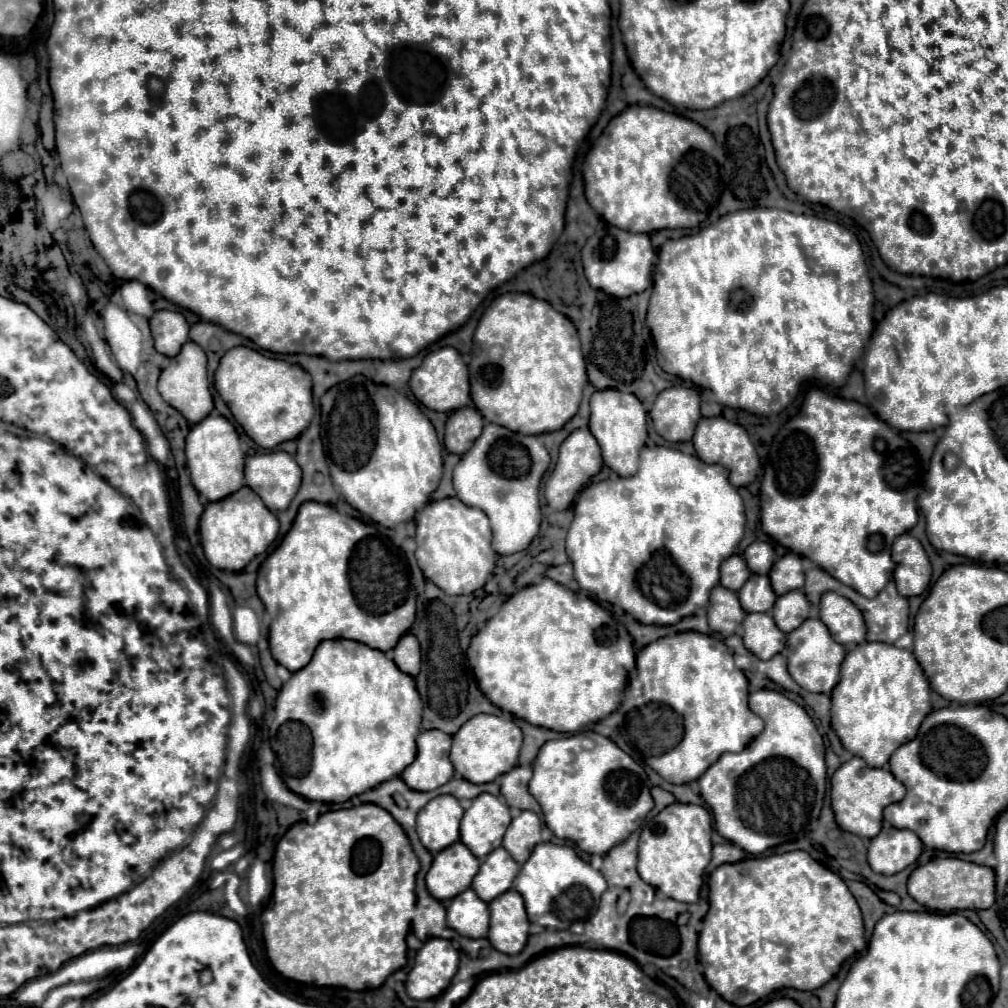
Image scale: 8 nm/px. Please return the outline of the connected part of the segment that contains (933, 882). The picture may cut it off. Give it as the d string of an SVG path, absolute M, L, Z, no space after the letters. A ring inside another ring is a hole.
M955 857L931 859L909 875L909 895L923 907L939 913L963 909L989 909L995 903L995 873L991 867L967 863Z

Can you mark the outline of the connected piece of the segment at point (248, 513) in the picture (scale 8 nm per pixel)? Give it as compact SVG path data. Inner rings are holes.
M241 487L237 493L233 493L233 497L225 497L225 501L207 503L199 523L205 557L213 567L223 571L241 571L255 555L267 551L267 547L277 539L277 533L277 517L265 509L261 497L257 497L257 493L253 493L249 487Z

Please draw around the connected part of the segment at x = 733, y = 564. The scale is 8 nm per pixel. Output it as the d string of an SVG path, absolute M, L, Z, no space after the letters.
M733 555L729 557L729 561L721 563L721 585L731 591L739 591L749 575L749 567L745 565L741 555Z

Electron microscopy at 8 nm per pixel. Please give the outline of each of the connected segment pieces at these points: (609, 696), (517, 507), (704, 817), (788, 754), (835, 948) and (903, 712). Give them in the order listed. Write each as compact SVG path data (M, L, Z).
M543 577L541 583L523 587L509 597L497 615L473 637L467 658L479 689L495 707L509 711L531 725L559 733L577 733L585 725L611 715L623 699L629 673L636 663L633 643L619 621L593 599L581 597L549 577Z
M487 423L481 437L473 443L473 449L461 455L461 461L453 471L453 487L465 505L477 507L489 517L493 549L499 555L523 551L537 537L541 525L539 485L549 463L551 457L541 437L519 435L495 423Z
M673 803L655 815L641 831L637 871L649 885L661 889L667 897L685 903L697 903L703 885L705 867L711 861L711 815L701 805Z
M759 689L749 695L749 709L753 709L753 713L757 713L765 721L763 733L755 737L741 753L721 755L719 761L699 777L699 787L703 801L713 811L717 833L723 839L739 845L747 853L759 855L769 847L777 847L785 841L791 841L809 825L811 819L819 817L825 799L827 773L823 737L817 733L813 719L801 705L787 699L783 693Z
M791 851L791 853L783 853L783 855L761 857L761 859L745 859L739 863L725 863L725 865L717 867L709 877L709 911L703 921L703 931L699 933L699 963L703 965L705 979L711 985L711 989L715 989L725 1001L729 1001L737 1007L753 1005L755 1001L767 997L769 993L773 993L777 989L785 989L785 987L799 989L799 991L815 991L835 977L835 973L841 969L845 959L849 959L851 955L855 955L863 949L865 949L865 929L863 929L861 909L859 909L855 897L851 895L851 891L847 889L847 885L843 883L843 879L839 875L835 875L833 871L819 865L805 851Z
M861 643L849 651L841 663L841 679L831 695L831 727L847 751L861 757L867 765L883 767L899 745L917 735L921 721L931 711L929 693L931 687L927 677L921 673L921 667L911 651L887 643Z

